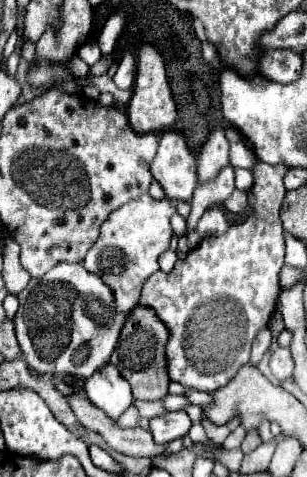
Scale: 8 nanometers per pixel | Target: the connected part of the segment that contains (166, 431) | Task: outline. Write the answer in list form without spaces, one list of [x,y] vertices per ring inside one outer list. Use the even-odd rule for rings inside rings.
[[[177,410],[177,412],[165,412],[153,420],[149,420],[149,430],[151,436],[157,444],[173,442],[177,438],[183,438],[191,428],[191,420],[187,412]]]

